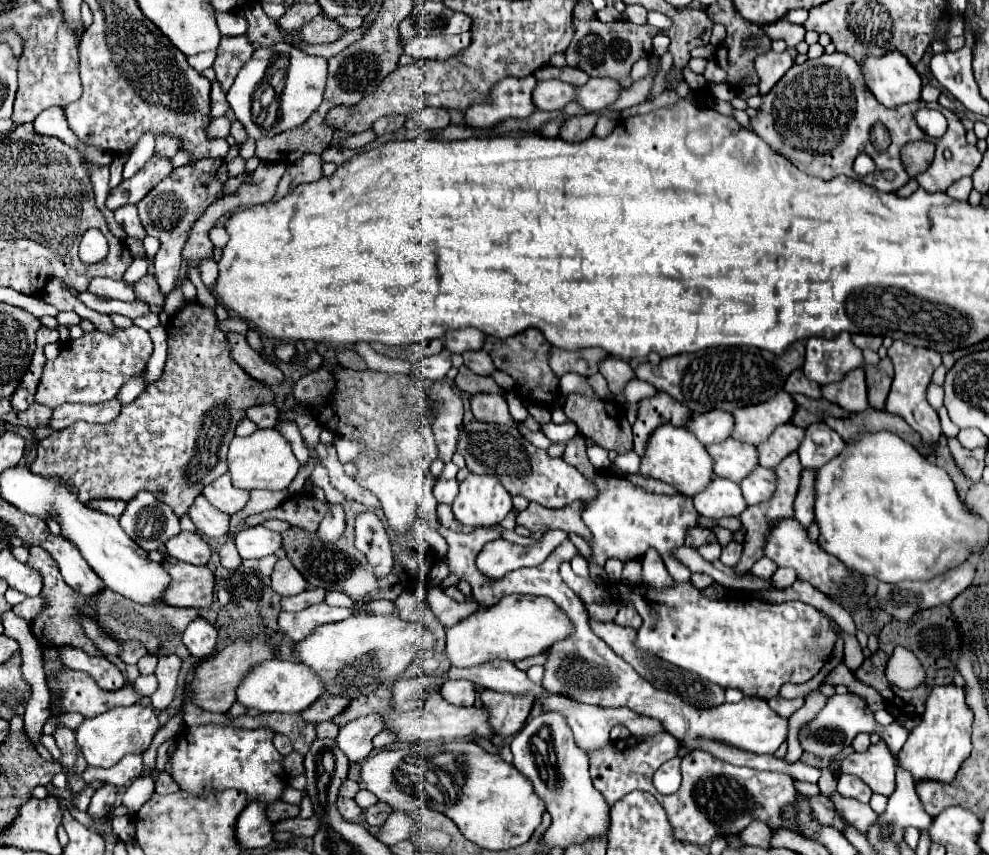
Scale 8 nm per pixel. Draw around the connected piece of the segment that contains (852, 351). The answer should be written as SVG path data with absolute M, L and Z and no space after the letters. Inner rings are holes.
M842 332L834 340L810 338L806 342L804 374L820 386L838 382L846 372L862 366L862 350L854 346L852 336Z

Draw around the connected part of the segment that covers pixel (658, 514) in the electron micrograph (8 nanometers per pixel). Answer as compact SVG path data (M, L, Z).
M596 472L592 478L586 478L596 486L596 498L584 500L582 520L592 532L590 538L590 564L604 566L606 560L618 558L622 562L626 560L638 560L642 558L650 548L654 548L664 564L666 570L674 580L688 580L688 574L674 574L674 570L688 570L674 558L674 550L684 546L686 534L692 528L698 528L698 512L692 506L692 498L682 494L652 494L636 484L632 484L628 478L612 472Z

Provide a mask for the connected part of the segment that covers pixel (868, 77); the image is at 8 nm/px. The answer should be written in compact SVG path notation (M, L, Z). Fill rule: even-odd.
M898 50L882 54L882 58L864 58L860 70L868 90L884 106L900 106L920 98L922 78L916 68Z

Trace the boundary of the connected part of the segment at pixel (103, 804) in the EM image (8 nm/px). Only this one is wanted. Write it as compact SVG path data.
M104 782L92 796L92 802L88 806L88 814L94 818L106 818L108 808L112 808L116 802L116 786L110 782Z

